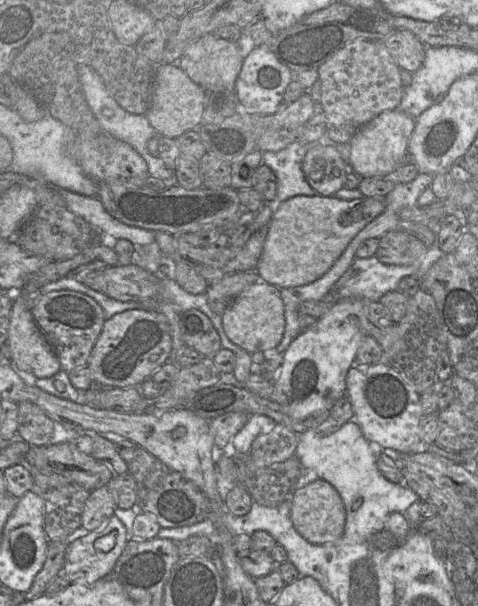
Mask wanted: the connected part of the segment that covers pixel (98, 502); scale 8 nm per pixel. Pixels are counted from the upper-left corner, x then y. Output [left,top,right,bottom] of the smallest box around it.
[81,485,116,531]

